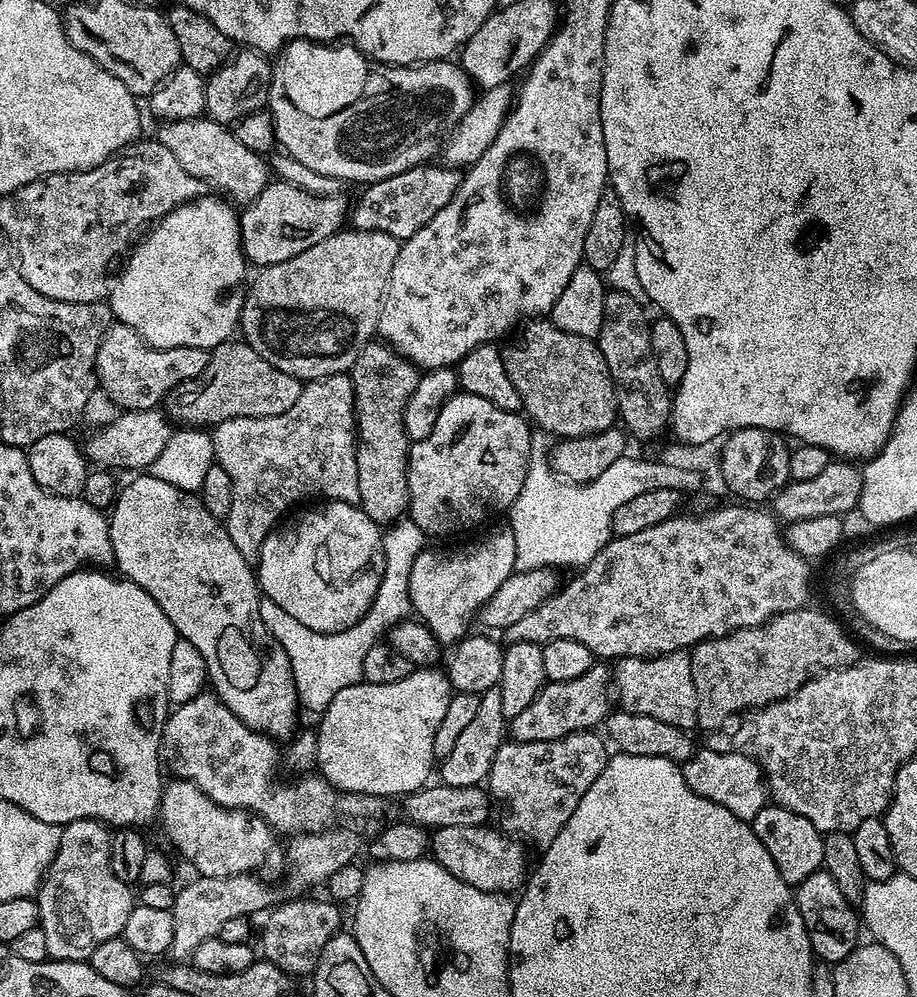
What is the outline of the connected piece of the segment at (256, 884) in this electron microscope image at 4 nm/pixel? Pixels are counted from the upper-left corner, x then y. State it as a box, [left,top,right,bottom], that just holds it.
[170,874,274,961]

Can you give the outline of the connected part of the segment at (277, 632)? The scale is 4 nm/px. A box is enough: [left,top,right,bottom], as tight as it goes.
[260,518,426,714]

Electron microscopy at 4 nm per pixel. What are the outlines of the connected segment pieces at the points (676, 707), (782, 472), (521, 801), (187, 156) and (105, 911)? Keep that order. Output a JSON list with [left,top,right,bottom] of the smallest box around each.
[[612,651,697,730],[720,428,790,501],[486,730,610,850],[159,116,270,202],[34,820,134,961]]

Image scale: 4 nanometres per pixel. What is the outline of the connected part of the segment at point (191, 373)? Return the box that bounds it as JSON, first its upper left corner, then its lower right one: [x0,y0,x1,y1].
[96,322,209,412]

